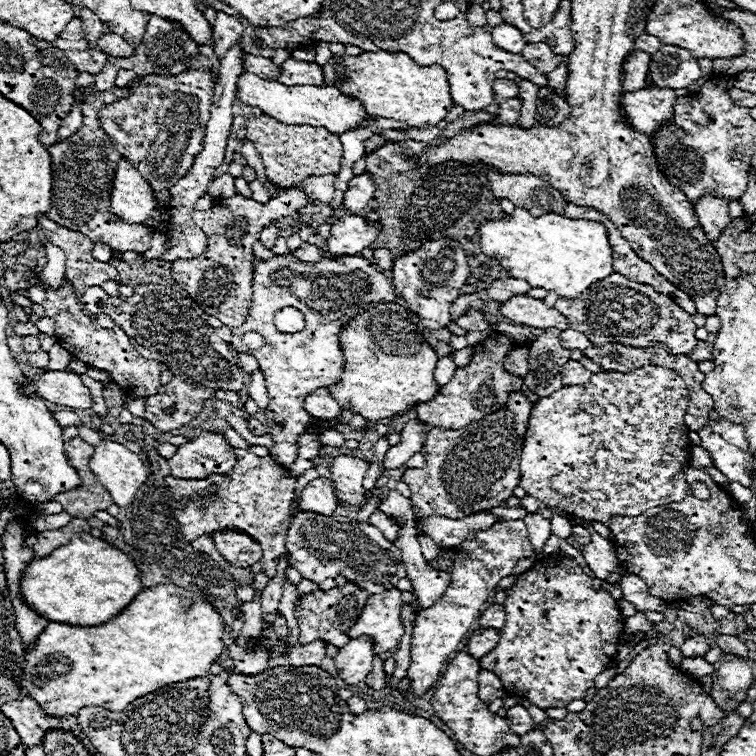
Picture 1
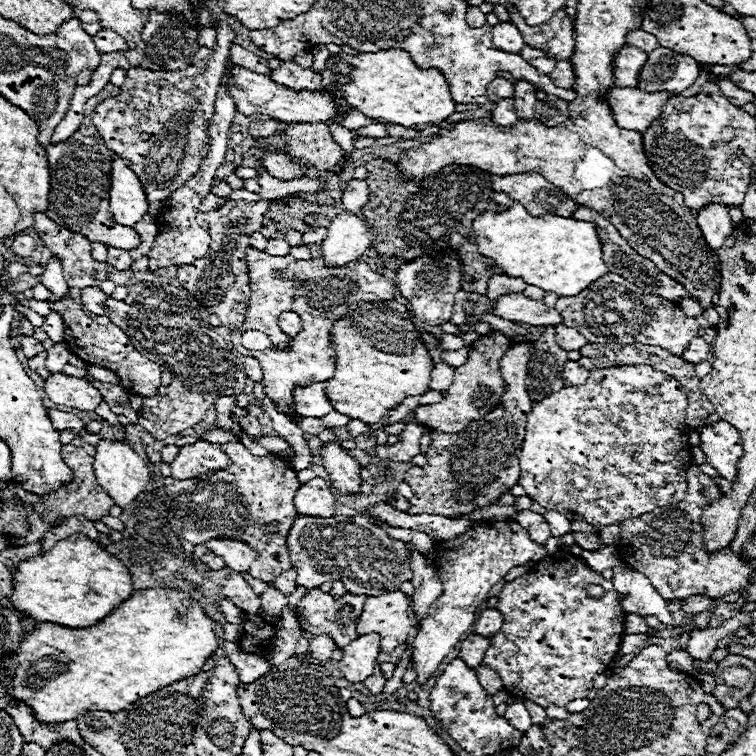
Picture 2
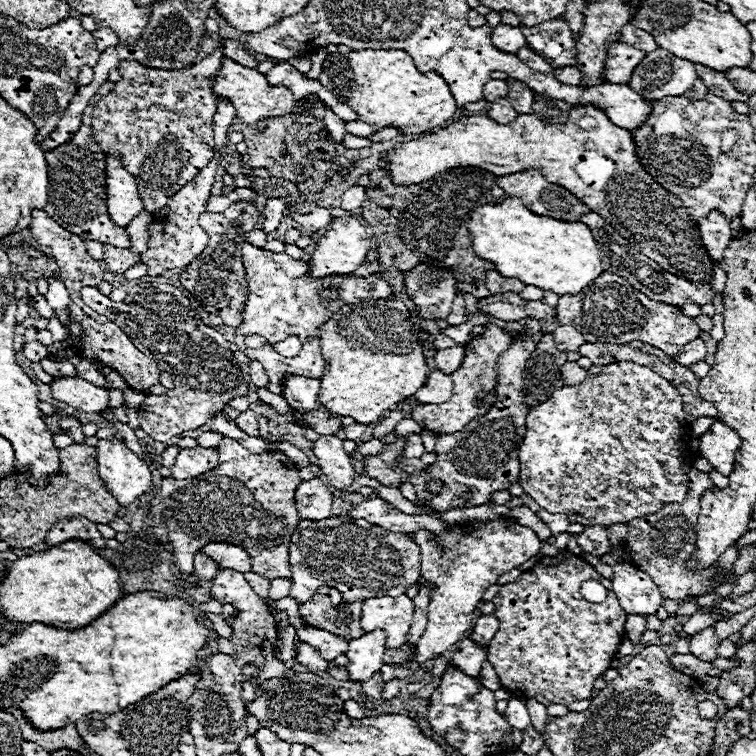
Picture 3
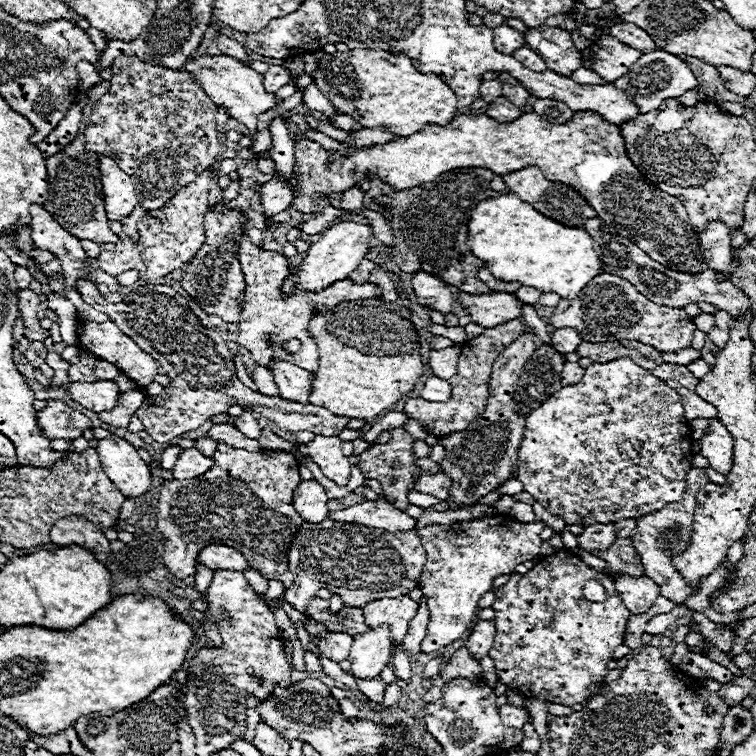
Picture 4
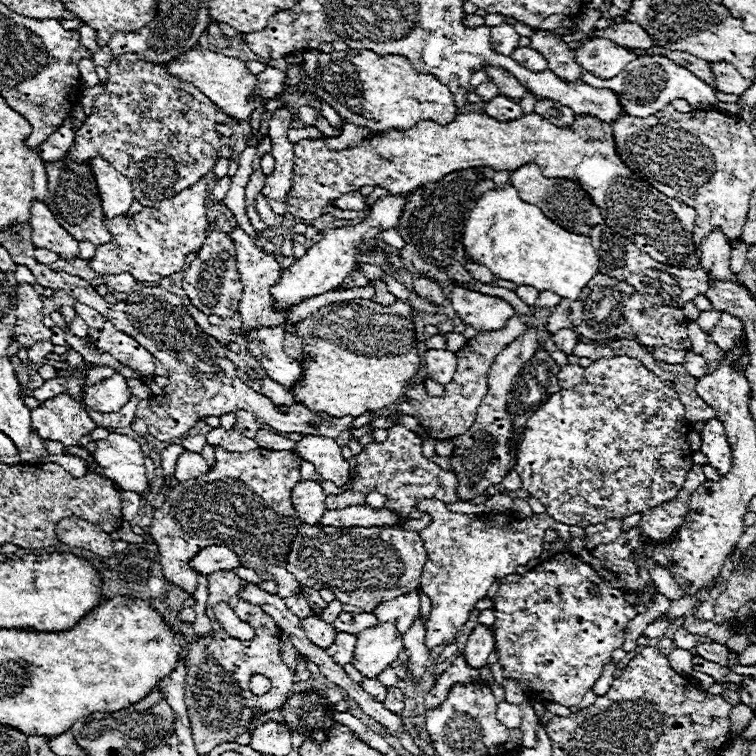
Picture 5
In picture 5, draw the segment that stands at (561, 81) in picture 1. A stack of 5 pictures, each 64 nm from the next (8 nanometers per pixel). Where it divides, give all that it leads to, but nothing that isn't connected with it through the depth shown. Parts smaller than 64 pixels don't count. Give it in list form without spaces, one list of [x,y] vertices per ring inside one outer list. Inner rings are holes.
[[[662,56],[636,58],[618,76],[608,78],[608,80],[592,76],[590,72],[582,74],[582,80],[590,86],[612,90],[618,96],[624,114],[636,116],[636,118],[648,118],[650,114],[656,114],[658,110],[662,110],[664,106],[668,106],[672,100],[678,100],[678,98],[688,100],[692,108],[704,108],[714,98],[712,88],[704,80],[700,80],[698,76],[690,74],[690,70],[680,68],[678,64],[674,64],[674,62],[670,62],[668,58],[662,58]]]

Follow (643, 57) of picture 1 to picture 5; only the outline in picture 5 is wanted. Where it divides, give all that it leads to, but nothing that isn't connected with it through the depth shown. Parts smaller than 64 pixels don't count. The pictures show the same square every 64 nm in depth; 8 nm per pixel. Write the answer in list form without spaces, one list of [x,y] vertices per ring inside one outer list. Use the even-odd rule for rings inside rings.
[[[594,38],[574,50],[574,60],[578,62],[578,66],[598,78],[614,78],[614,74],[620,74],[626,62],[632,62],[634,58],[636,54],[622,50],[606,38]]]

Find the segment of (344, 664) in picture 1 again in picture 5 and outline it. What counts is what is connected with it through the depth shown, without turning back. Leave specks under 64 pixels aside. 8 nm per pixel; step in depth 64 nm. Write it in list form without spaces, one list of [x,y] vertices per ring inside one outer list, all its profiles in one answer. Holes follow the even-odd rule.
[[[384,622],[358,634],[354,662],[366,678],[376,678],[384,668],[388,668],[404,650],[402,634],[396,630],[396,622]]]

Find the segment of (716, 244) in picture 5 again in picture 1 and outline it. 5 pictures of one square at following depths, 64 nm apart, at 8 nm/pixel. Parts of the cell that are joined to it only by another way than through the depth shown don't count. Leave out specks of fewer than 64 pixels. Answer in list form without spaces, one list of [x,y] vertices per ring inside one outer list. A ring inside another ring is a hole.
[[[702,198],[694,204],[694,210],[706,238],[710,238],[710,242],[714,244],[718,240],[718,234],[722,234],[724,228],[730,224],[728,202],[716,198]]]

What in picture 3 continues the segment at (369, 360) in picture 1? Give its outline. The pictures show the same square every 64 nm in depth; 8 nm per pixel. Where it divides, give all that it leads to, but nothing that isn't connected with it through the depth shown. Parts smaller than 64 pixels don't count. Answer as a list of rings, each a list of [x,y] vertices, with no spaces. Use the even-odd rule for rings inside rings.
[[[402,300],[344,306],[320,326],[320,350],[328,372],[320,378],[318,402],[332,414],[352,416],[360,424],[378,422],[394,404],[416,394],[430,372]]]

